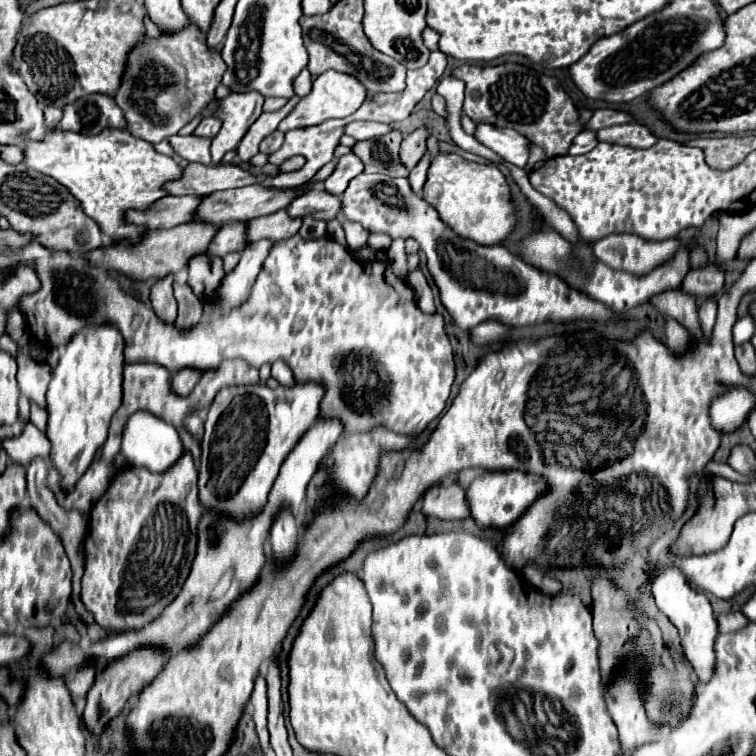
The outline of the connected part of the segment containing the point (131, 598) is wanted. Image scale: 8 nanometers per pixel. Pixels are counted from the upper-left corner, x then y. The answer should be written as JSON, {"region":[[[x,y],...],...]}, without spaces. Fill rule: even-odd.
{"region":[[[183,451],[167,471],[151,473],[147,469],[119,471],[91,511],[89,533],[85,537],[85,575],[81,599],[95,621],[111,631],[141,629],[155,621],[177,597],[197,551],[197,525],[203,517],[203,507],[197,499],[197,469],[193,455]]]}

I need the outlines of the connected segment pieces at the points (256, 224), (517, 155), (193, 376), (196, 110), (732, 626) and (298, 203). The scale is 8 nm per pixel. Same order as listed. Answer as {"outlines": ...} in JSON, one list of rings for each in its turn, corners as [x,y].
{"outlines":[[[[283,209],[273,215],[257,217],[253,221],[247,221],[247,245],[261,239],[269,239],[273,243],[283,241],[285,237],[297,235],[299,227],[301,219],[291,219]]],[[[477,123],[475,139],[479,143],[483,143],[485,147],[493,149],[505,161],[525,169],[527,157],[529,157],[529,151],[527,151],[529,141],[523,135],[515,133],[513,129],[501,129],[501,127],[495,127],[489,123]]],[[[181,369],[173,375],[171,387],[177,395],[189,395],[201,377],[203,377],[203,371],[199,369]]],[[[189,23],[177,33],[141,39],[127,55],[125,73],[113,99],[125,113],[127,131],[155,145],[207,111],[223,73],[225,61],[221,49],[209,49],[207,35]]],[[[733,611],[717,615],[717,623],[719,623],[719,633],[735,633],[737,629],[743,629],[749,623],[749,619],[741,611]]],[[[313,187],[307,193],[299,195],[297,199],[293,199],[285,211],[291,217],[315,217],[315,219],[323,219],[323,221],[331,221],[337,217],[341,209],[341,197],[327,193],[323,187]]]]}

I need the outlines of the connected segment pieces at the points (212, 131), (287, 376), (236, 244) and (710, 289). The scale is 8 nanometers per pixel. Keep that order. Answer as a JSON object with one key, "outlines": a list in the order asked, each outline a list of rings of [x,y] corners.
{"outlines":[[[[205,115],[199,123],[199,127],[195,129],[195,135],[201,135],[201,137],[215,137],[221,129],[221,119],[219,117],[213,117],[213,115]]],[[[275,361],[275,363],[271,365],[271,375],[273,375],[281,385],[293,385],[293,383],[295,383],[291,369],[289,369],[283,361]]],[[[229,223],[217,231],[217,237],[213,237],[213,241],[209,243],[207,255],[223,257],[231,251],[241,253],[243,249],[245,249],[245,225],[243,223]]],[[[707,263],[707,265],[691,269],[685,275],[681,291],[707,299],[707,297],[713,297],[715,293],[719,293],[721,287],[723,287],[723,269]]]]}

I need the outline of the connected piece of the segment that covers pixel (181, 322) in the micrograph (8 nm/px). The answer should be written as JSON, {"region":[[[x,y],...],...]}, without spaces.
{"region":[[[175,283],[175,299],[179,305],[179,315],[175,325],[181,329],[189,329],[193,325],[197,325],[201,321],[201,301],[199,297],[193,293],[193,289],[187,283]]]}

